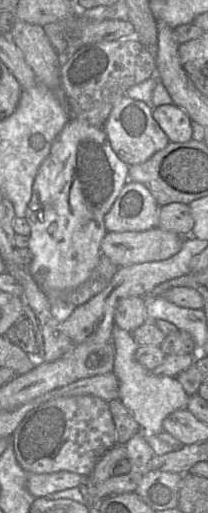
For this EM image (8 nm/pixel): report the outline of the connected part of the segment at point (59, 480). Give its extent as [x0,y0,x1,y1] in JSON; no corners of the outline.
[27,471,84,497]

